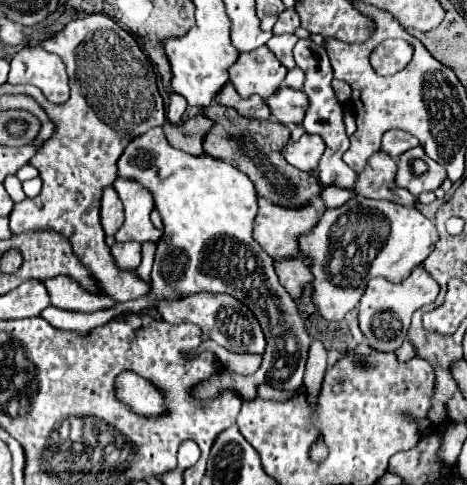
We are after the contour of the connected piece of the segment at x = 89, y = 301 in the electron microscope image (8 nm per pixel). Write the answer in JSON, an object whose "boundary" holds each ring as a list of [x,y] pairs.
{"boundary":[[[58,275],[54,279],[48,279],[44,285],[48,289],[50,303],[54,307],[60,307],[60,309],[94,313],[94,311],[110,307],[114,303],[110,297],[90,295],[72,277],[66,277],[66,275]]]}

